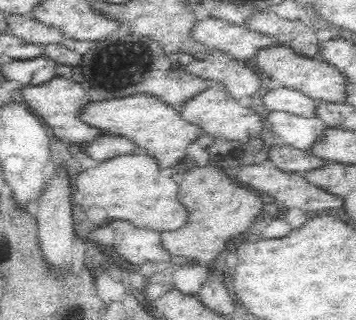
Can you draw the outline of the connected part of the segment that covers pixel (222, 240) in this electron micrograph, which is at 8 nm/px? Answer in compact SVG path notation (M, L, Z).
M217 162L206 166L187 168L182 174L179 198L189 208L189 223L181 229L162 232L161 238L163 238L163 244L173 254L197 259L201 266L207 267L217 256L225 254L226 249L231 249L235 245L235 237L241 238L248 235L248 229L257 223L257 217L265 211L265 201L261 195L257 195L255 189L243 184L239 179L236 179L234 174L227 173L227 169Z

